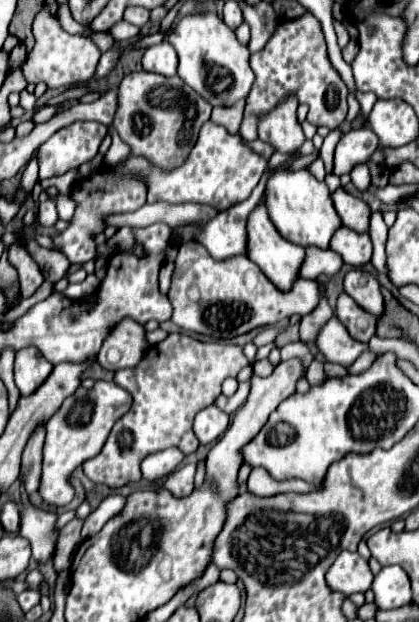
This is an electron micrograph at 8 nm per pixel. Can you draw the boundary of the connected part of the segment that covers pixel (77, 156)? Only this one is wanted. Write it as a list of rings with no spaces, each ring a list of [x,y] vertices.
[[[75,121],[59,129],[43,143],[43,157],[39,157],[39,177],[49,179],[63,175],[69,169],[91,161],[97,155],[105,135],[107,127],[99,125],[97,121]]]

